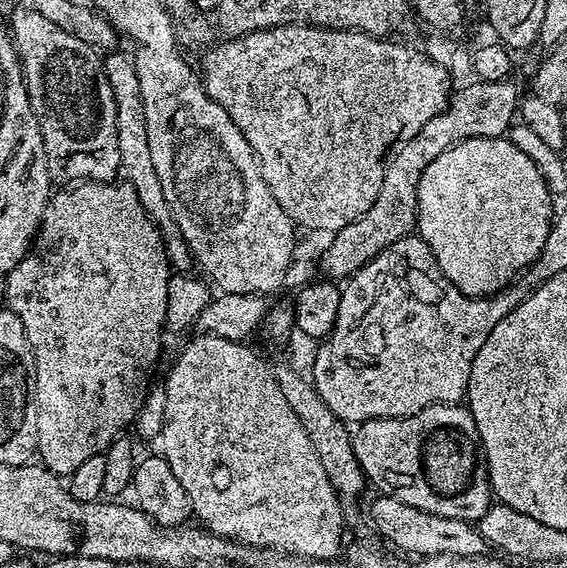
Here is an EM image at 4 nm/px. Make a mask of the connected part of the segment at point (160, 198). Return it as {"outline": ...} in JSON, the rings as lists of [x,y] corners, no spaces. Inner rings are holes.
{"outline":[[[110,52],[105,55],[104,69],[106,79],[110,81],[112,96],[116,100],[116,144],[120,148],[121,173],[125,181],[137,194],[137,199],[144,205],[144,210],[164,235],[166,258],[171,267],[178,272],[189,271],[192,266],[188,244],[179,234],[169,206],[164,198],[160,180],[156,176],[156,167],[152,165],[152,152],[148,149],[148,130],[144,128],[144,108],[142,107],[142,93],[140,92],[140,78],[136,76],[134,59],[129,53],[118,54]]]}

